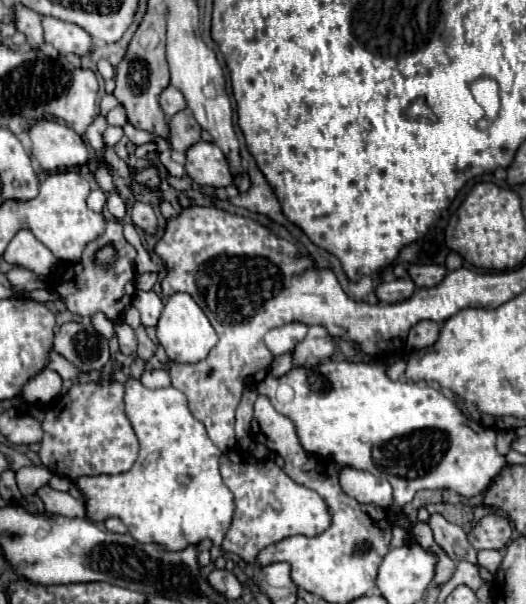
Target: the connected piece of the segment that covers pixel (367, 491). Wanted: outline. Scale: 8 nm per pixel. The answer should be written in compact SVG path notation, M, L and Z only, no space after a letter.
M345 467L339 471L339 481L341 481L341 489L349 497L353 497L361 503L377 505L381 509L385 509L393 503L391 485L385 479L375 477L367 471L357 471L357 469Z

